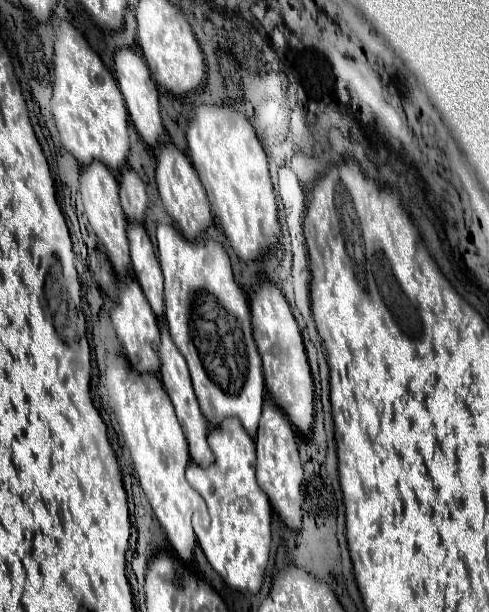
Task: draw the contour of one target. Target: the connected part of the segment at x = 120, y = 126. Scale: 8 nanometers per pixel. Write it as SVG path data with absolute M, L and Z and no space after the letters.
M61 21L53 39L53 47L55 81L51 113L55 117L63 147L79 161L79 165L89 165L93 159L99 159L111 171L123 167L129 153L129 113L125 109L125 101L117 87L117 81L73 23Z

